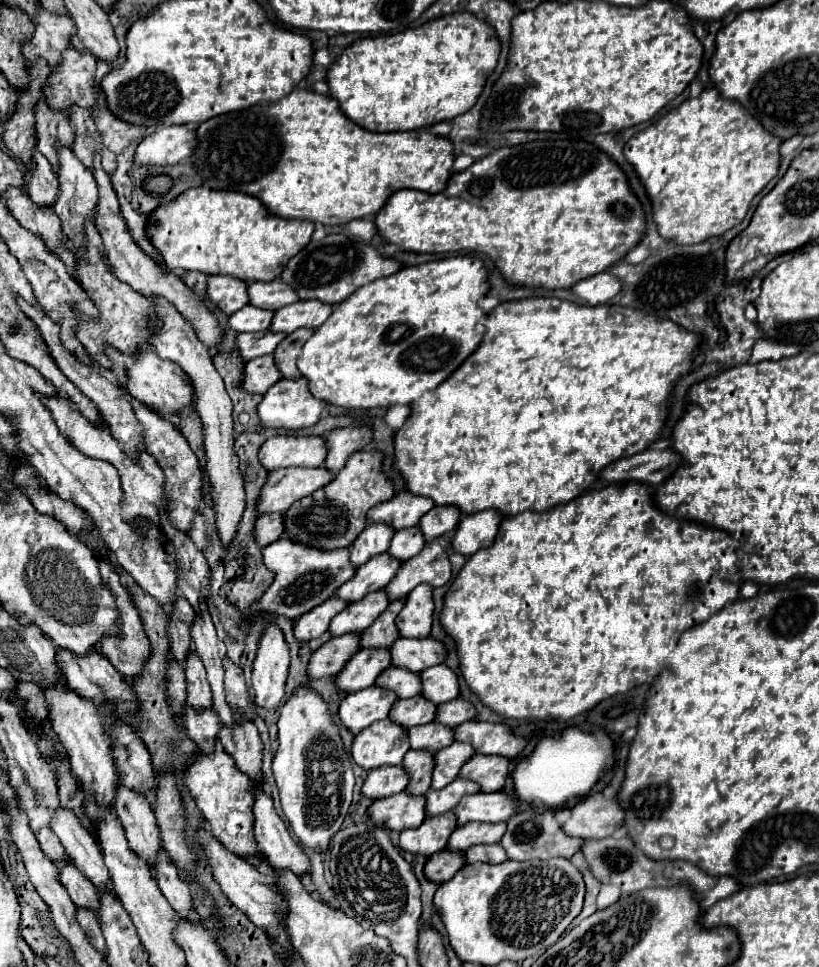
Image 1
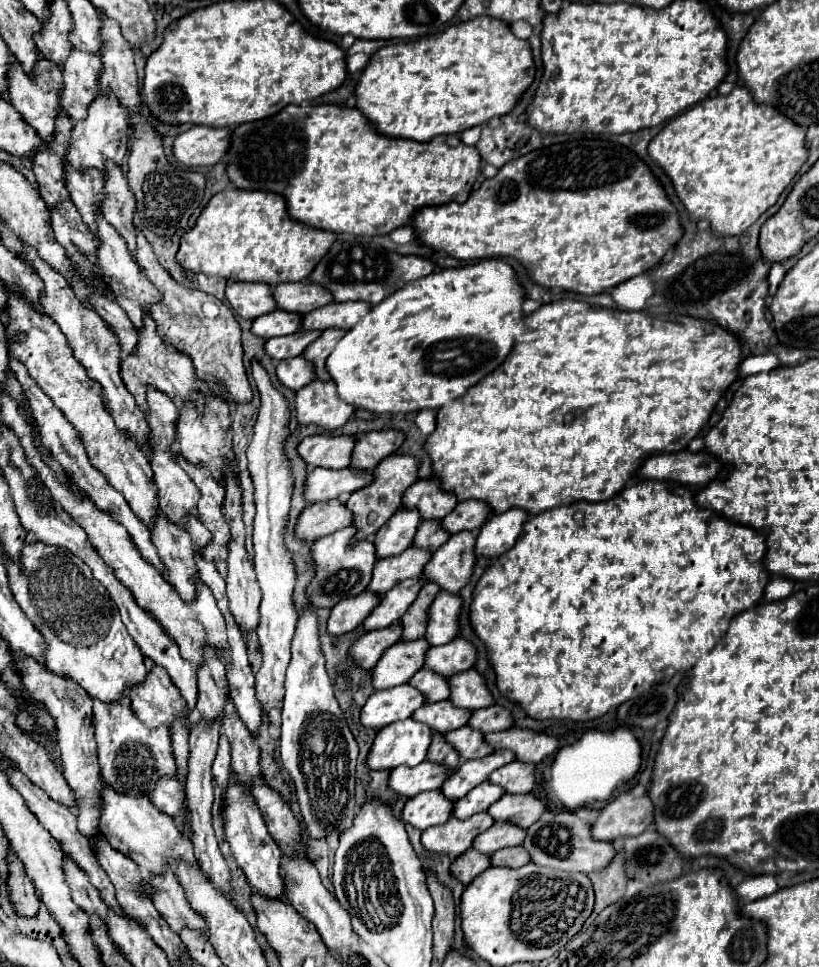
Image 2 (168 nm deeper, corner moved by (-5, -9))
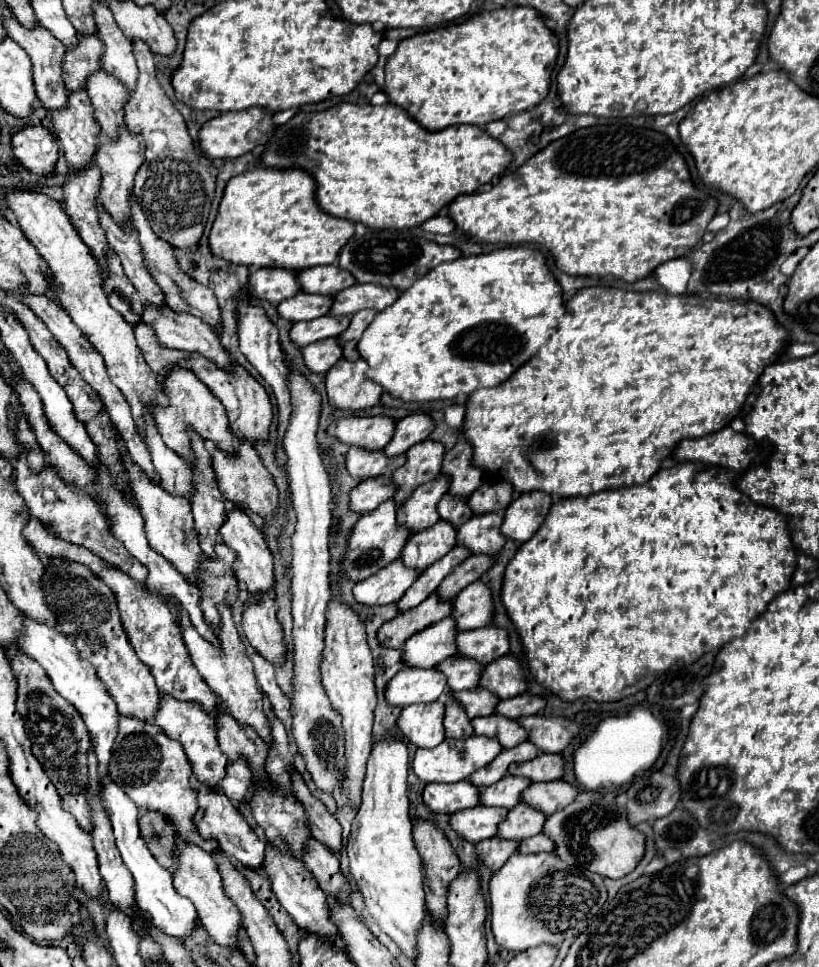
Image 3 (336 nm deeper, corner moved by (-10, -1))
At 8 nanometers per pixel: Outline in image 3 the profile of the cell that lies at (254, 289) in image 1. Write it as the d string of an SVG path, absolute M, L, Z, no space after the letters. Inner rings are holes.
M334 264L316 266L310 270L298 272L298 282L302 292L306 294L322 294L322 296L336 296L340 290L352 286L356 280Z

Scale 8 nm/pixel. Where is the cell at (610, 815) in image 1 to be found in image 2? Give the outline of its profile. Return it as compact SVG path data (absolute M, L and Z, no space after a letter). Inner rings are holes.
M623 792L611 800L603 808L597 822L593 822L593 836L607 842L615 840L617 836L637 836L653 824L653 816L655 806L649 794L637 798L631 792Z

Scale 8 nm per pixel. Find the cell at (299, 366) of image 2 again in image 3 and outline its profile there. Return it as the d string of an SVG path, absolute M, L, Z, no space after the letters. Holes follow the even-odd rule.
M326 338L326 340L314 342L310 346L304 346L302 358L310 372L326 374L342 358L342 350L340 350L336 338Z

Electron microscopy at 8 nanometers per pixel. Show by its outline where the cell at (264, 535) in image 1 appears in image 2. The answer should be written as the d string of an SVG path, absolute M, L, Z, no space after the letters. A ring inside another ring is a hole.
M333 498L325 502L315 502L309 506L299 522L297 522L297 536L299 540L317 540L335 530L343 530L353 524L353 514L345 506L343 500Z

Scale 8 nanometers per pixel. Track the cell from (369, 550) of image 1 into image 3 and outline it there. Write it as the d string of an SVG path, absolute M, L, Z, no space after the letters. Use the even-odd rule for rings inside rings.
M438 476L432 482L418 486L418 490L414 490L412 496L398 508L396 512L398 526L410 530L412 534L434 526L440 520L436 512L436 504L446 494L448 488L446 482L448 482L446 478Z

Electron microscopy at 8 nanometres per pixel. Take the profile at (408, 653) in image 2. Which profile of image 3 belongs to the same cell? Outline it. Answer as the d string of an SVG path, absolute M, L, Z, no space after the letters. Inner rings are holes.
M452 618L430 624L430 628L420 630L410 636L402 646L402 662L408 668L434 668L438 662L456 654L454 644L456 628Z

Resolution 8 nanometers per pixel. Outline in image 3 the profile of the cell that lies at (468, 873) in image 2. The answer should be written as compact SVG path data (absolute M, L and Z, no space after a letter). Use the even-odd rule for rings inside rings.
M496 836L476 844L478 860L486 868L492 868L492 870L498 870L516 850L518 850L518 842L514 842L514 840L500 840Z

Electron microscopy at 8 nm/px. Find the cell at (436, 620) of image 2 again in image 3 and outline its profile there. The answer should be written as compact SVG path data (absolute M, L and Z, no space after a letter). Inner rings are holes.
M480 580L468 584L452 600L452 614L456 630L474 630L478 624L490 624L492 620L492 594Z

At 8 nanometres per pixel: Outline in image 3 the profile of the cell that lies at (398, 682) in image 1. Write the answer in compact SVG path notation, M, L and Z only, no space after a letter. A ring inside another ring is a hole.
M446 658L436 666L436 670L440 670L446 676L448 688L452 692L458 692L478 686L482 664L468 658Z

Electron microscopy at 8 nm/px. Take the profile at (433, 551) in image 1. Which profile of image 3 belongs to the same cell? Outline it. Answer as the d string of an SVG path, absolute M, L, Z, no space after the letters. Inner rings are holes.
M502 514L472 516L456 530L456 546L470 550L470 554L494 556L504 546L506 538L500 534Z

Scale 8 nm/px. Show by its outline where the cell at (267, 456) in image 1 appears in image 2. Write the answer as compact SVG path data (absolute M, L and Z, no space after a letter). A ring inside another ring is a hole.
M315 434L299 444L299 454L309 466L347 468L355 448L355 436Z

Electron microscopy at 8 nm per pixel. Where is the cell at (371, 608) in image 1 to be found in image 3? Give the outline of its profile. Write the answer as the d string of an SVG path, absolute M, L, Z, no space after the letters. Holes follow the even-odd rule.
M456 546L446 556L442 556L438 562L434 562L432 566L428 566L426 570L422 570L422 574L418 576L418 580L410 586L410 590L406 590L406 594L396 602L398 612L404 612L404 610L410 610L410 608L418 606L424 598L428 598L438 588L438 584L442 582L442 578L446 574L450 574L450 570L454 566L458 566L458 562L462 562L468 556L470 556L468 550Z

